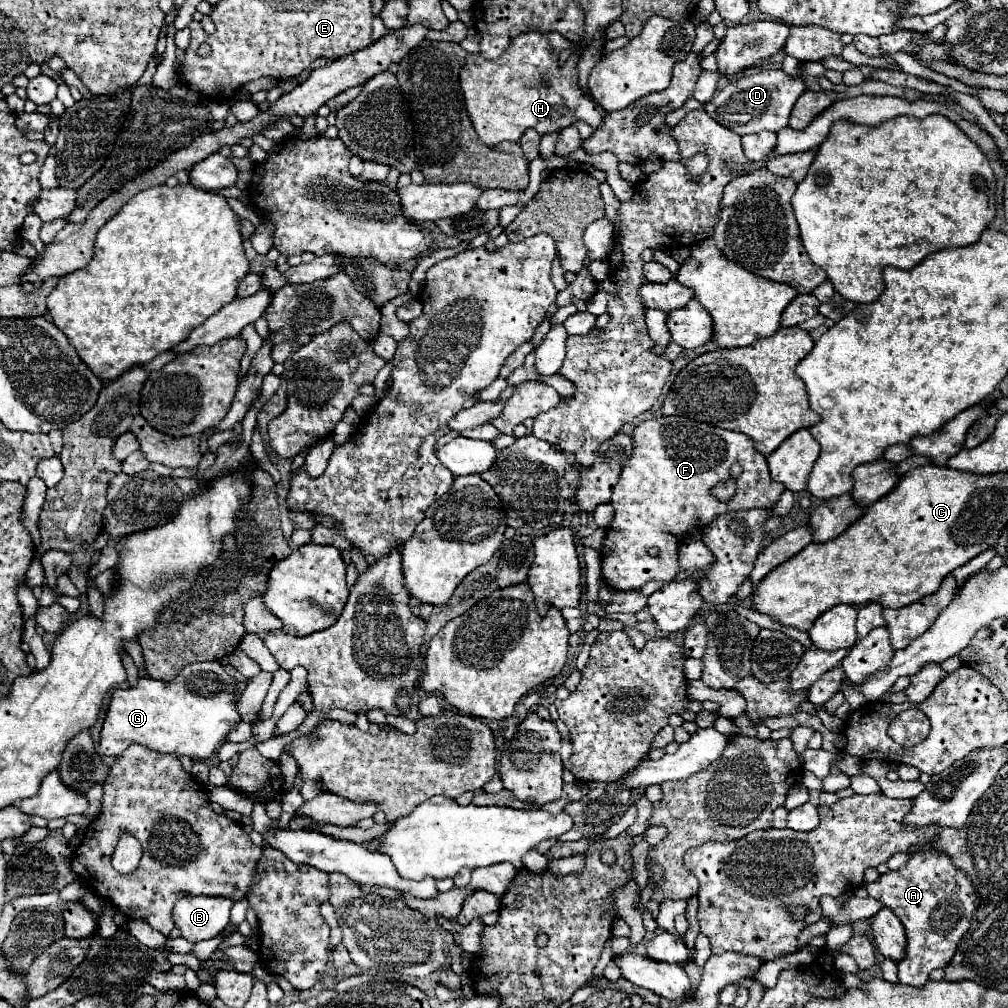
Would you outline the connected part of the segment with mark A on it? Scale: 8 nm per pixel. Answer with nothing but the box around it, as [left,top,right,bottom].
[863,851,977,987]

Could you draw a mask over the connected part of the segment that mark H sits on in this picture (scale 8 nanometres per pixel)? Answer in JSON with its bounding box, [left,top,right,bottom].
[461,31,607,145]

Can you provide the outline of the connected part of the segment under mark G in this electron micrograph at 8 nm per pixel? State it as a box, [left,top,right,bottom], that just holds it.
[101,661,241,759]

